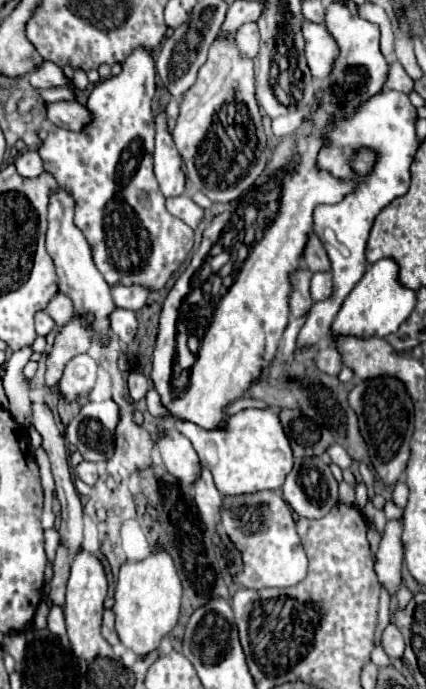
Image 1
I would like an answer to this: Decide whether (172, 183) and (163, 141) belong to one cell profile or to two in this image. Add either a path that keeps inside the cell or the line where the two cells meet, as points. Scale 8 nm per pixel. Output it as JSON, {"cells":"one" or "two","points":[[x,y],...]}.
{"cells":"one","points":[[167,162]]}

